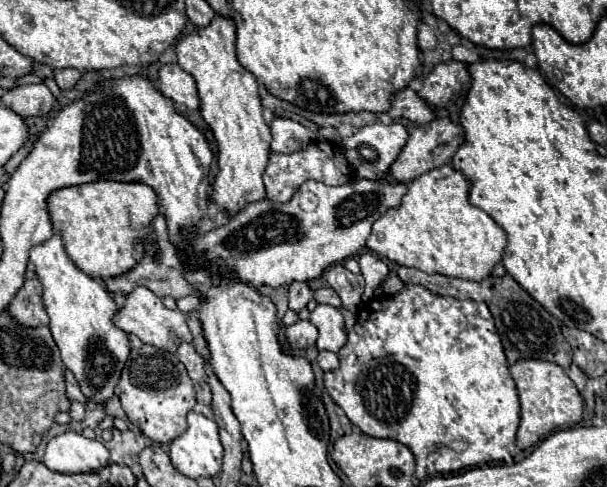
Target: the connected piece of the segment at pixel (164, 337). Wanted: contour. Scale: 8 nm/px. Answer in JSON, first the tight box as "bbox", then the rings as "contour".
{"bbox":[113,287,193,353],"contour":[[[137,287],[135,291],[131,291],[125,299],[125,307],[121,307],[117,311],[113,321],[125,333],[133,333],[143,343],[149,343],[149,345],[159,347],[163,351],[173,353],[181,343],[191,343],[193,341],[193,335],[187,327],[187,315],[181,313],[179,309],[167,309],[163,305],[163,301],[157,299],[157,295],[153,295],[153,291],[149,291],[147,287]]]}

